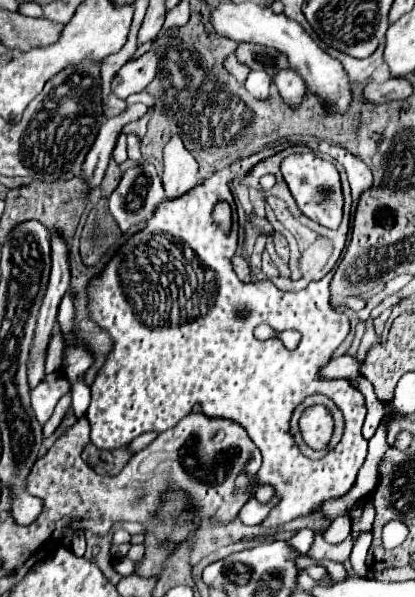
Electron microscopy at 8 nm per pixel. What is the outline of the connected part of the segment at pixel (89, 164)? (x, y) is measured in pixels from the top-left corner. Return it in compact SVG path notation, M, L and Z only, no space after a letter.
M132 104L120 116L106 120L106 124L100 128L100 132L80 168L80 178L84 180L88 190L94 190L100 186L122 126L126 122L132 122L132 120L138 120L140 116L144 116L146 110L148 110L148 106L144 106L144 104Z

